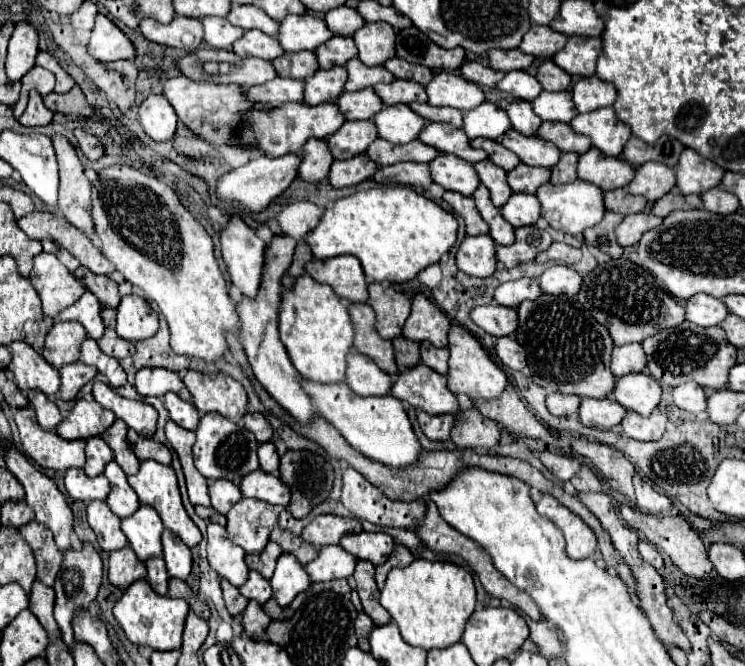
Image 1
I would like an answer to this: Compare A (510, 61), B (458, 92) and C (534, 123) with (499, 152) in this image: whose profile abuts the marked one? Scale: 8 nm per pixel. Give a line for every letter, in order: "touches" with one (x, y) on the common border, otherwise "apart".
A: apart
B: apart
C: apart

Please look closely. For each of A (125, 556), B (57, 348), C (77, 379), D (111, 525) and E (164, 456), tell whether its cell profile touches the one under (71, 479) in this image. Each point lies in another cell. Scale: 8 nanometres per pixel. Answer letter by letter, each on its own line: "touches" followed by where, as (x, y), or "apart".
A: apart
B: apart
C: apart
D: touches (96, 499)
E: apart

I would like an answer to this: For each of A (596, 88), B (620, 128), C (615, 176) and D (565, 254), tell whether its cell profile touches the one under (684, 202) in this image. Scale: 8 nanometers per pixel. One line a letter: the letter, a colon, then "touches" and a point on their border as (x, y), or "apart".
A: apart
B: apart
C: apart
D: apart

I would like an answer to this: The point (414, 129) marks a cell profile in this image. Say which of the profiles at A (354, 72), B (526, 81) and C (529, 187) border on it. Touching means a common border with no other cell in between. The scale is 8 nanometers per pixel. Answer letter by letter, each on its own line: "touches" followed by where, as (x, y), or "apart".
A: apart
B: apart
C: apart

